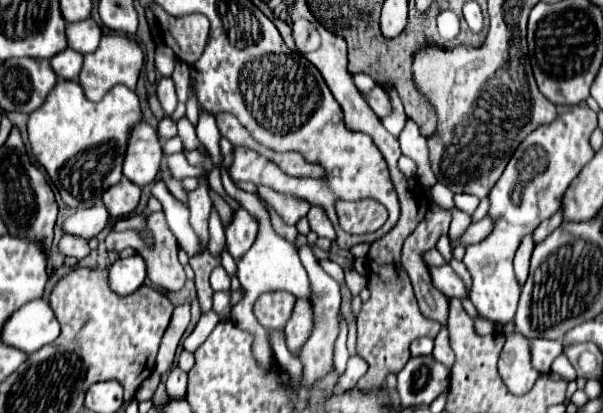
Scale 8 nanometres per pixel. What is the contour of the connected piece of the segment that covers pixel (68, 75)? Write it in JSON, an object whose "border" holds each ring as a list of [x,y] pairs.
{"border":[[[65,48],[63,52],[59,52],[57,56],[51,58],[51,68],[59,78],[77,82],[77,76],[81,72],[81,60],[83,60],[83,56],[79,52]]]}

